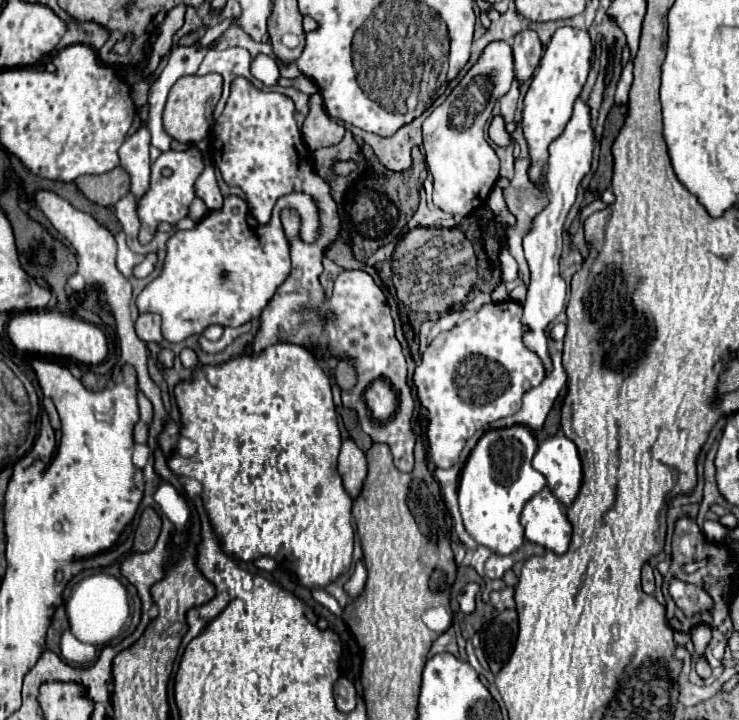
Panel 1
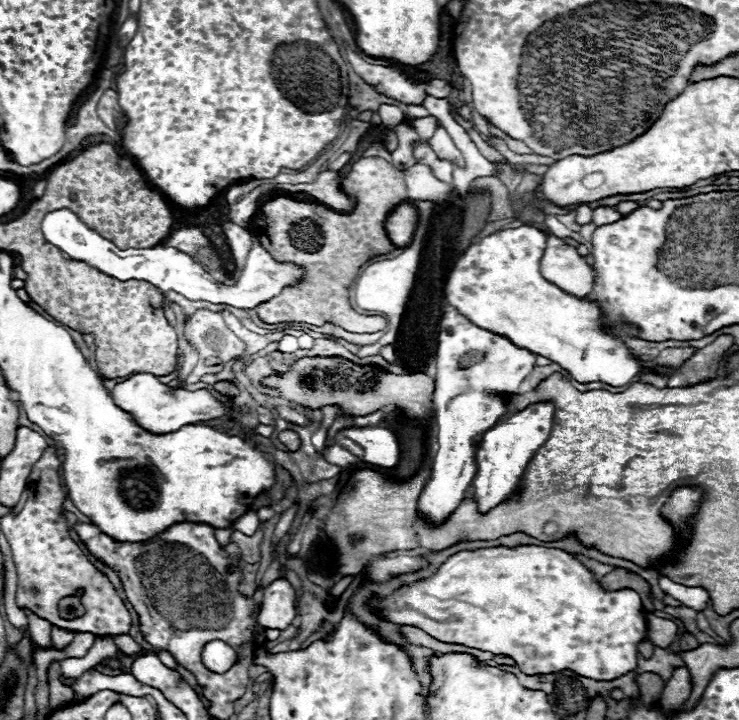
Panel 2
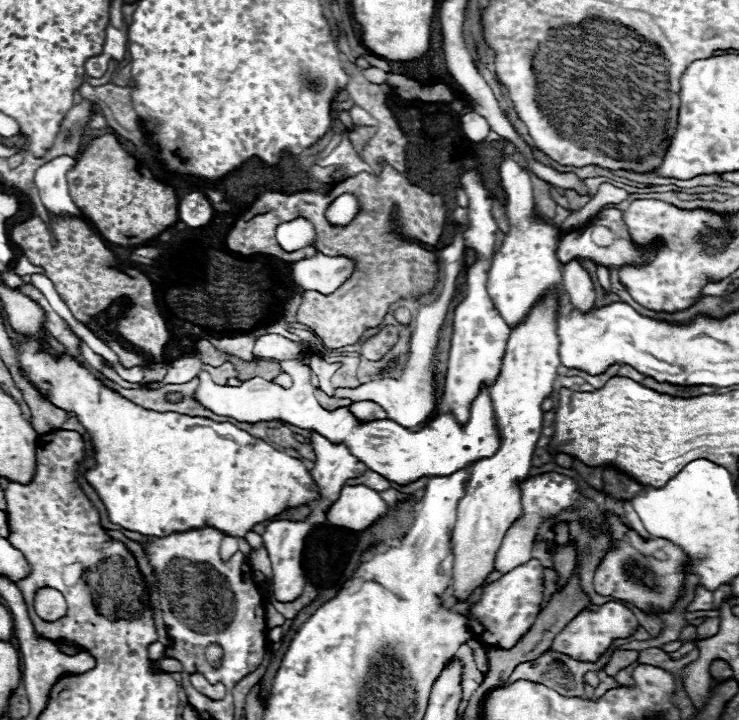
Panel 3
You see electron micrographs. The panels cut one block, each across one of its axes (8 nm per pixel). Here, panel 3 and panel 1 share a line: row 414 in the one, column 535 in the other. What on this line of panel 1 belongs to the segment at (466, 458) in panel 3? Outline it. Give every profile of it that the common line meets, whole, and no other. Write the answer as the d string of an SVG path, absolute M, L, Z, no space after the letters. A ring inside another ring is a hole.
M578 98L574 104L574 114L570 122L566 124L566 130L554 144L550 144L550 160L546 166L546 184L548 184L548 206L534 218L532 230L524 238L524 254L530 266L530 288L524 302L524 316L522 324L528 326L528 332L524 332L522 342L528 350L538 354L542 360L544 372L552 372L552 358L548 354L548 334L546 328L554 322L554 318L564 310L566 304L566 282L562 280L558 272L558 258L562 252L562 232L564 232L564 220L570 210L570 206L576 200L576 190L582 182L582 178L590 172L592 162L592 150L594 150L596 138L594 130L590 126L590 106ZM510 426L486 432L472 450L458 486L460 512L468 534L496 554L512 554L524 542L520 514L524 504L546 486L546 478L532 468L532 456L538 450L534 432L526 426Z

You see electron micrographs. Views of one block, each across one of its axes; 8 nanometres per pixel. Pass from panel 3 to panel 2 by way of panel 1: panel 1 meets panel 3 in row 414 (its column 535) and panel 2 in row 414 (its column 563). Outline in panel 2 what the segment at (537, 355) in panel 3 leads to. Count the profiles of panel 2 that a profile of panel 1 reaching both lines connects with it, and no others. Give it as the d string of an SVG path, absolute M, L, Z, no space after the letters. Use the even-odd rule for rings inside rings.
M536 402L532 406L526 406L524 410L500 418L496 426L492 426L482 436L480 448L476 452L478 472L470 484L470 492L476 500L480 514L486 514L488 510L496 508L500 502L504 502L504 498L510 498L520 488L528 462L534 458L536 450L548 440L548 434L552 430L552 418L552 402Z

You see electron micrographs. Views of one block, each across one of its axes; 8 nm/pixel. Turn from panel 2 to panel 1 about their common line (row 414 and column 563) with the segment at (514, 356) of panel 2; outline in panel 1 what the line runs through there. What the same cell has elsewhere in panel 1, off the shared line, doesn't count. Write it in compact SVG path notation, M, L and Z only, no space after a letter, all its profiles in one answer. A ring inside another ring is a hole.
M561 430L538 446L532 466L546 476L548 488L563 505L574 501L582 484L582 461L576 444L568 440Z

